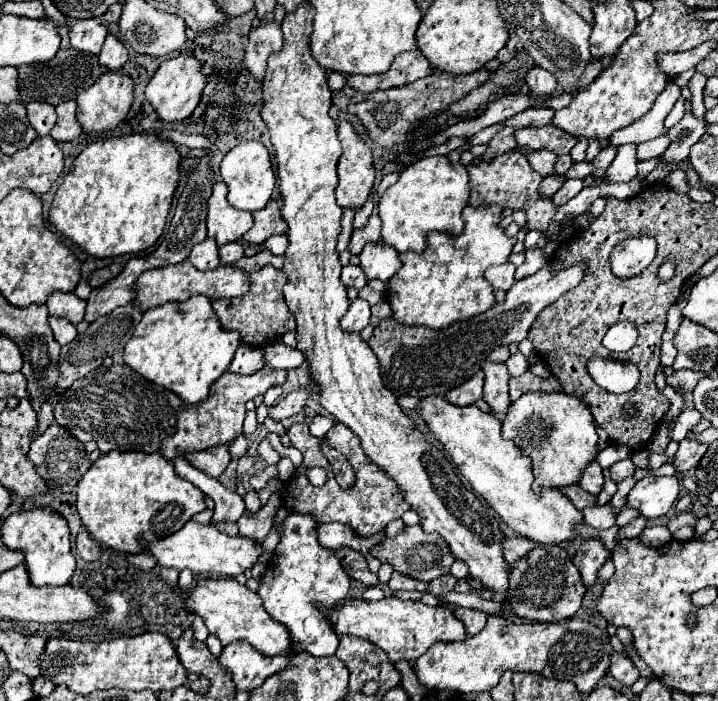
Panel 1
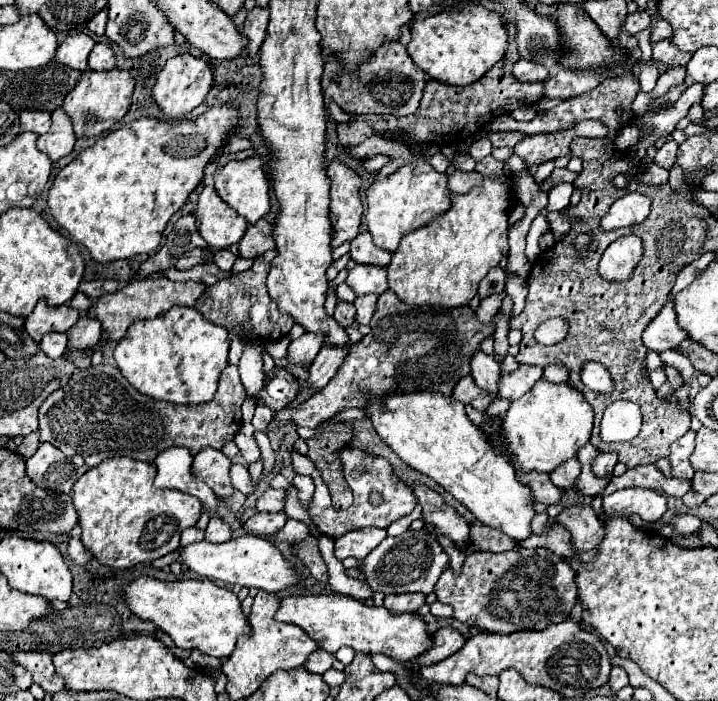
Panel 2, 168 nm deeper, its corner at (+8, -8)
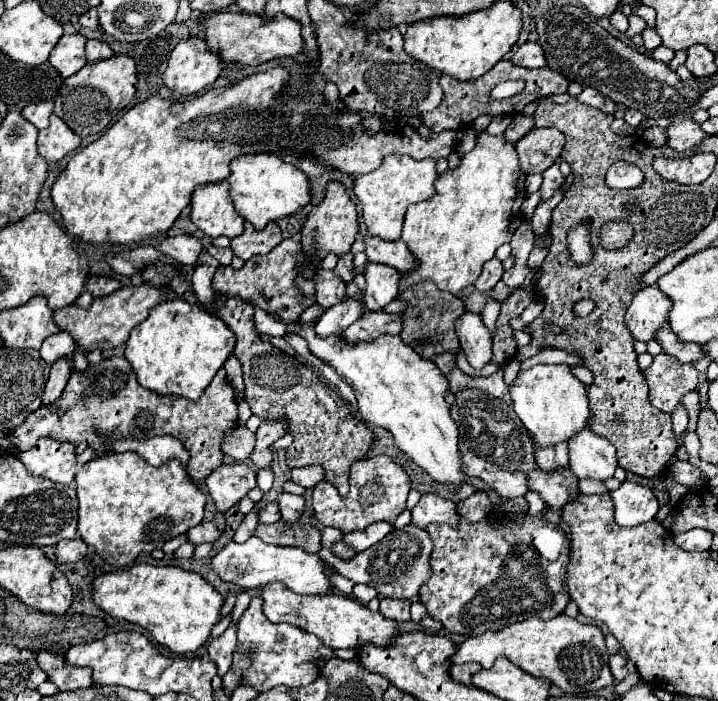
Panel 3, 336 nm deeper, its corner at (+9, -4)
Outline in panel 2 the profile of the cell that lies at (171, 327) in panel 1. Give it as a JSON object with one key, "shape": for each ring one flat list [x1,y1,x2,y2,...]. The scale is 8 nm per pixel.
{"shape":[[173,306,153,320,129,326,115,348,121,374,139,392,171,404,203,404,215,396,221,370,227,366,229,332,205,320,195,308]]}

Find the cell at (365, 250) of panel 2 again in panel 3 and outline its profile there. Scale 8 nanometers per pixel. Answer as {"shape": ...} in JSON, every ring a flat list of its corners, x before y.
{"shape":[[376,236,366,238,366,254,370,262,392,266,400,272,410,272,418,268,418,260,412,256,408,246,402,240,386,242]]}

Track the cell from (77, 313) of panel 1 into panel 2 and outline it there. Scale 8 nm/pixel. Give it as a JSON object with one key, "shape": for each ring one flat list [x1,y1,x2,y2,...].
{"shape":[[39,300,35,310,25,318,25,330,35,342,41,340,47,332,67,332,79,320,79,312,71,306,49,306,47,300]]}

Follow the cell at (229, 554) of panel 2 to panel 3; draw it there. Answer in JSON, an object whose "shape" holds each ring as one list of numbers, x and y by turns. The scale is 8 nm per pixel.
{"shape":[[250,538,244,544,230,542,226,544,214,558,212,568,216,574,232,584,238,584,244,590,254,590,262,584,268,584,272,580,280,580,296,594,304,596,326,596,332,592,334,584,330,582,330,572,336,572,334,566,324,562,320,554,310,554,302,548,288,548,288,546,272,546,262,542,260,538]]}

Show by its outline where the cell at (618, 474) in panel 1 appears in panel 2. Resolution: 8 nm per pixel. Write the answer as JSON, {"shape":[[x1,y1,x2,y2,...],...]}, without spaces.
{"shape":[[599,452,599,456,593,462,593,472,599,478,613,478,613,466,617,464,617,456,613,452]]}

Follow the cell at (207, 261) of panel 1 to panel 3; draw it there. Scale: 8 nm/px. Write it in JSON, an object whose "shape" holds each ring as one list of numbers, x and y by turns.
{"shape":[[186,234,174,236,174,238,166,238,156,248,162,254,174,258,182,266,192,266,198,260,200,252,202,252,202,244,198,242,198,238,196,236,186,236]]}

